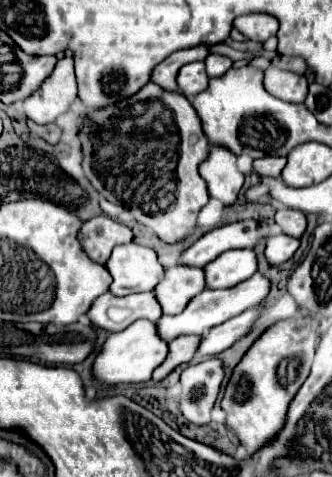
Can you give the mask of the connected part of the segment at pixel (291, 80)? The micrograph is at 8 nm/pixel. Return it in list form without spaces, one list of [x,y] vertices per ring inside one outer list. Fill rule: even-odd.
[[[270,66],[264,72],[264,86],[266,90],[286,102],[304,102],[308,96],[308,80],[296,72],[284,72],[280,68]]]

